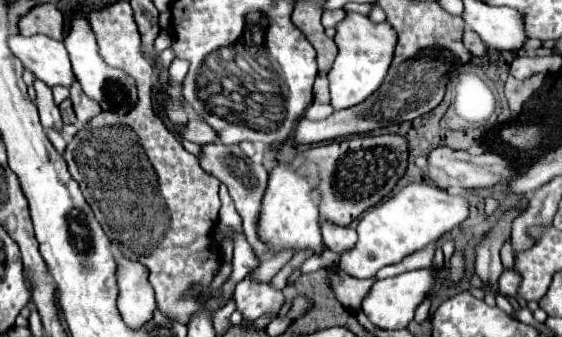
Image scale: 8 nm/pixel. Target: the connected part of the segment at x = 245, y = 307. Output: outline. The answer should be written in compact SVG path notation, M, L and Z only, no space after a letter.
M249 272L235 288L235 302L245 320L257 320L265 312L279 312L285 296L269 282L253 282L253 272Z

